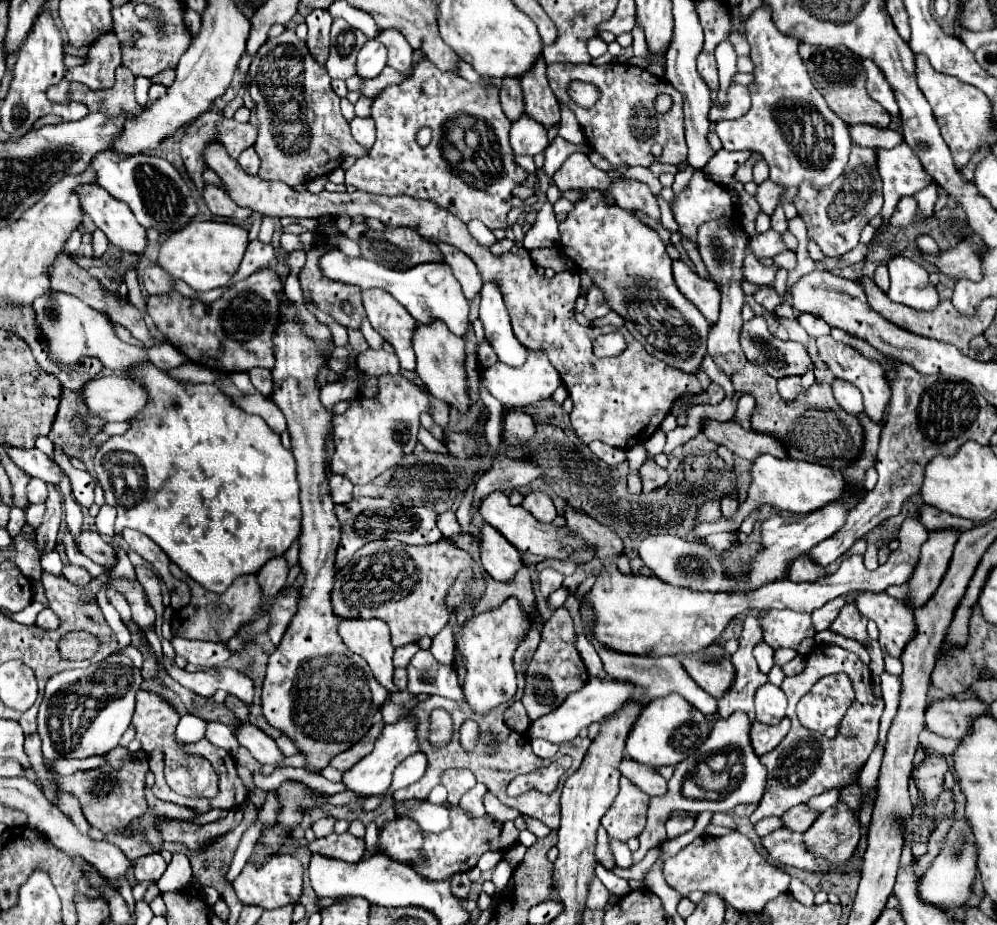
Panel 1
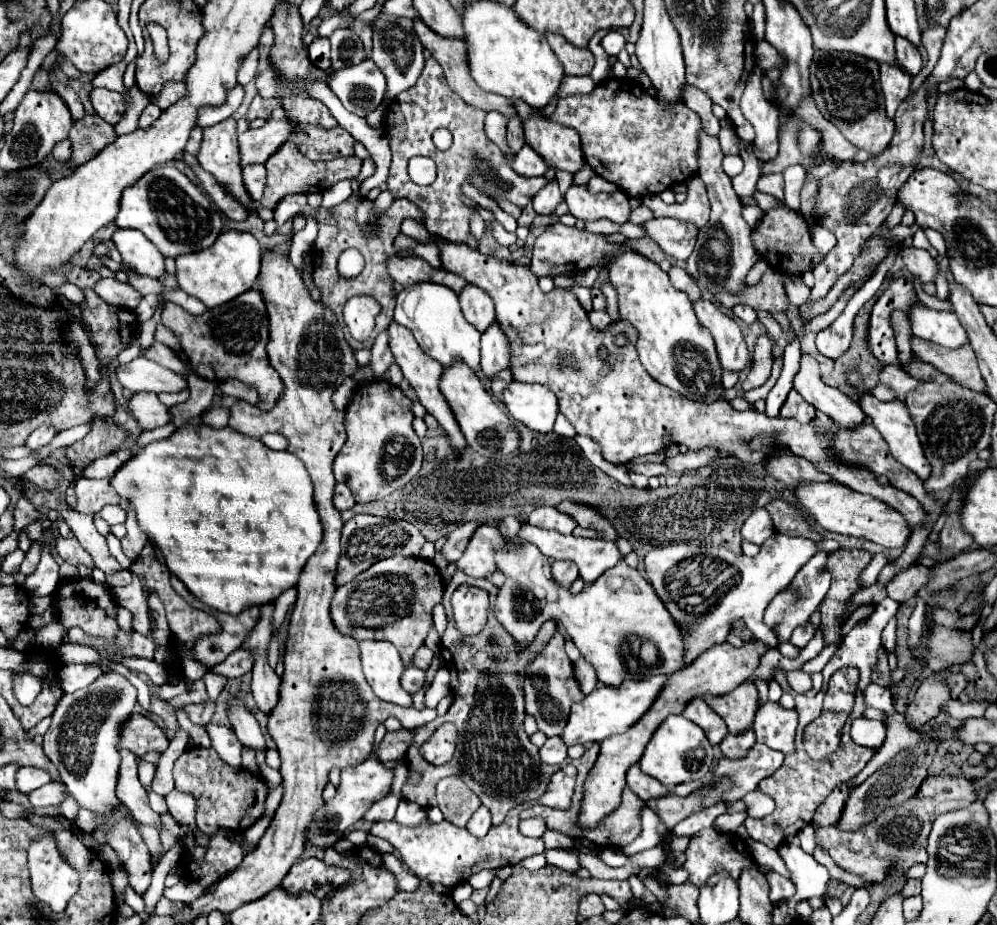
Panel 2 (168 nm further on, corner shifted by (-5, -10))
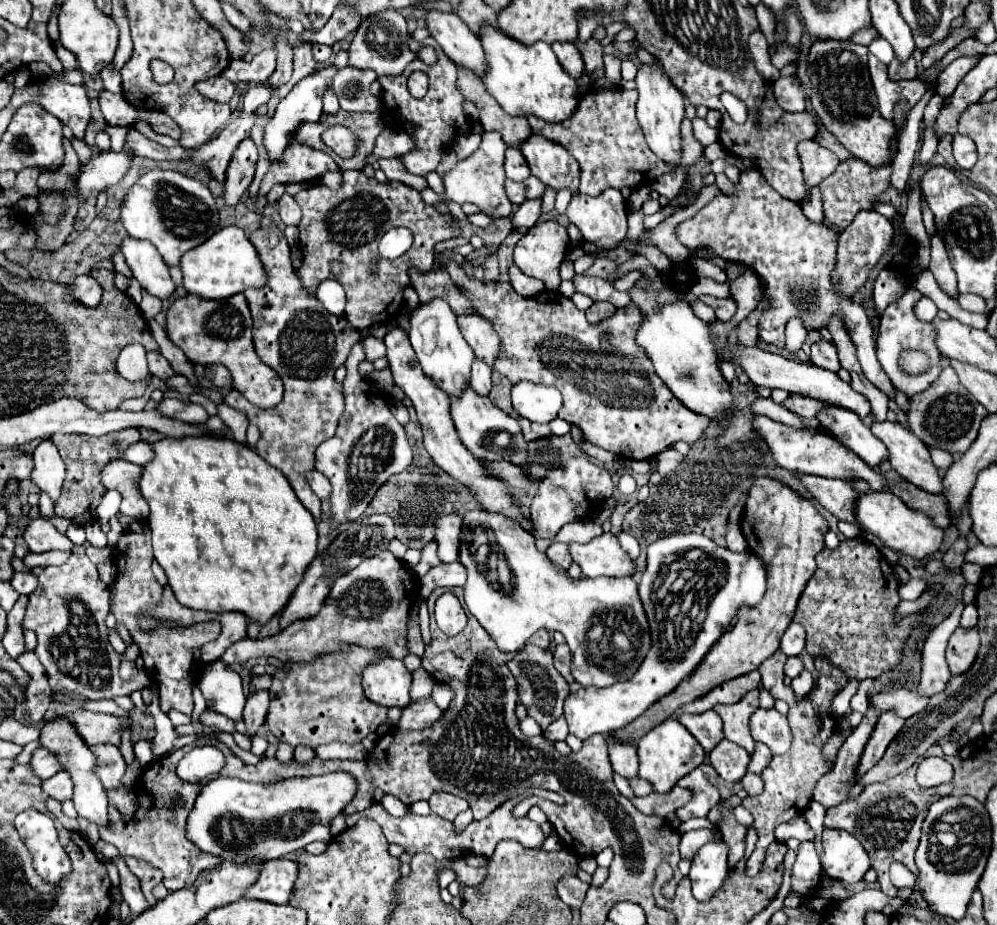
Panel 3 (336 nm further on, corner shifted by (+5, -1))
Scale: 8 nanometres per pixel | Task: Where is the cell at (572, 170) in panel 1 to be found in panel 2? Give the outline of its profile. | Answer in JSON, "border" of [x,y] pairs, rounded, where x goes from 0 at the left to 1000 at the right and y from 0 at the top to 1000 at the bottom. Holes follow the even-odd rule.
{"border":[[[573,200],[567,209],[567,219],[571,222],[571,230],[583,239],[611,237],[615,241],[629,241],[633,232],[631,215],[625,206],[595,211],[587,200]]]}

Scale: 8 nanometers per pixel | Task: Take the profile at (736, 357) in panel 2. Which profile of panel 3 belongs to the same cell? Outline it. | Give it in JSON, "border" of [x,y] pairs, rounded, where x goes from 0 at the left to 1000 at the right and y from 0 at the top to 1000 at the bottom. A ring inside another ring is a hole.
{"border":[[[741,370],[739,372],[729,372],[725,378],[719,378],[719,385],[721,385],[721,389],[741,391],[741,396],[753,409],[755,415],[769,417],[769,419],[785,419],[789,424],[799,424],[799,426],[805,426],[805,428],[813,428],[813,430],[819,430],[819,432],[827,432],[827,435],[838,437],[838,439],[848,439],[848,441],[856,443],[858,448],[862,448],[864,452],[868,452],[874,445],[872,432],[868,432],[866,426],[858,424],[838,402],[819,398],[817,394],[809,394],[809,391],[785,387],[783,383],[767,381],[767,378],[759,376],[759,374],[757,376],[749,376],[745,372],[741,372]]]}

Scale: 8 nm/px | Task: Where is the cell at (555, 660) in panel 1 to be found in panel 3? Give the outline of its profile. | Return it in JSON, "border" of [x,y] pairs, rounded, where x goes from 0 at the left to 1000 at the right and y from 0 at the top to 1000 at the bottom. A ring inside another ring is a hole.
{"border":[[[529,696],[523,705],[517,707],[517,711],[509,718],[513,729],[519,735],[519,746],[521,746],[521,759],[529,765],[531,774],[539,778],[543,789],[549,789],[553,781],[565,774],[565,757],[571,750],[571,739],[567,733],[557,724],[555,720],[555,707],[553,703],[545,703],[541,698]]]}

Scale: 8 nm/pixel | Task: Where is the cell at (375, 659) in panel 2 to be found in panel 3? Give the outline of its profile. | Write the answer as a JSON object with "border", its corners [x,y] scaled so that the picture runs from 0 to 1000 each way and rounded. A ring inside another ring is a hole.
{"border":[[[380,701],[380,711],[366,720],[364,724],[364,746],[370,757],[382,761],[382,763],[402,763],[406,765],[412,759],[410,752],[410,742],[412,742],[412,729],[406,724],[404,714],[396,714],[386,701]]]}

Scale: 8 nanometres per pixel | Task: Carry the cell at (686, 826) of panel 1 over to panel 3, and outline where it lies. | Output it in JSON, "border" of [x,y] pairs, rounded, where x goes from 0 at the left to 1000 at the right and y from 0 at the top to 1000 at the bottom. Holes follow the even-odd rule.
{"border":[[[697,830],[693,837],[685,839],[679,850],[685,850],[685,852],[693,852],[695,854],[695,865],[689,867],[687,871],[683,871],[677,882],[681,886],[691,886],[691,884],[707,884],[709,878],[723,865],[721,856],[717,850],[711,848],[711,843],[707,841],[707,837]]]}

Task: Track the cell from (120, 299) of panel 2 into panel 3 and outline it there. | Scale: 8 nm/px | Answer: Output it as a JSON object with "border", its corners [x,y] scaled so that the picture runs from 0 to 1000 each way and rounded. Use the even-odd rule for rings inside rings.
{"border":[[[89,296],[77,298],[75,305],[71,307],[71,314],[73,314],[73,320],[77,322],[77,326],[81,326],[85,331],[97,331],[103,320],[101,307],[97,307],[97,303]]]}

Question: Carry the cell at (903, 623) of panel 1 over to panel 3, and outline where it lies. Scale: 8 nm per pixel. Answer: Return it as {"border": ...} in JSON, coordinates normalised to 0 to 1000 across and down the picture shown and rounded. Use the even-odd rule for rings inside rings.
{"border":[[[980,677],[976,679],[960,679],[950,696],[950,716],[954,729],[966,729],[976,718],[976,711],[982,703],[982,685]]]}

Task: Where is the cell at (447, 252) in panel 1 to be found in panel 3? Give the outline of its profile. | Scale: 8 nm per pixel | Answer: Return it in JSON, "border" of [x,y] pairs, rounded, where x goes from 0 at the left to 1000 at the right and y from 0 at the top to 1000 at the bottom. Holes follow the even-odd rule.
{"border":[[[480,337],[460,339],[458,348],[462,355],[462,361],[472,372],[476,385],[484,387],[492,396],[494,387],[501,383],[501,363],[496,359],[494,348],[484,344]]]}

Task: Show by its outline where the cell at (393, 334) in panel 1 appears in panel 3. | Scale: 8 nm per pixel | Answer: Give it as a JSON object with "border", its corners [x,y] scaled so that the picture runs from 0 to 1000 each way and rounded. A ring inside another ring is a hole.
{"border":[[[398,352],[398,355],[392,355],[384,368],[386,368],[386,374],[388,374],[388,389],[390,389],[390,398],[394,402],[394,411],[412,430],[412,435],[414,435],[414,441],[416,441],[418,452],[420,452],[422,463],[424,463],[426,486],[430,489],[430,493],[434,495],[434,499],[442,508],[446,508],[452,515],[456,515],[462,523],[470,525],[478,534],[478,541],[486,547],[486,551],[507,556],[511,560],[519,562],[527,573],[533,573],[533,564],[531,562],[525,562],[521,547],[515,545],[515,541],[511,536],[511,528],[505,521],[498,521],[494,517],[488,517],[486,510],[484,510],[484,504],[480,502],[480,497],[476,497],[476,493],[460,478],[460,471],[458,471],[456,461],[454,461],[454,454],[450,450],[450,430],[438,417],[438,413],[434,409],[430,409],[422,400],[422,396],[420,396],[420,391],[418,391],[418,387],[414,383],[414,376],[410,372],[408,359]]]}

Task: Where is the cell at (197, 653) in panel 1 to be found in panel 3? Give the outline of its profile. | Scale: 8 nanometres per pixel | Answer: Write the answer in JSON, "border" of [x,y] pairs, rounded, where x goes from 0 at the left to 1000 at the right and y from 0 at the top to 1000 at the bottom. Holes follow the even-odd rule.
{"border":[[[390,595],[380,597],[374,603],[366,603],[358,614],[336,627],[322,659],[300,672],[290,675],[270,690],[244,690],[230,698],[222,709],[228,720],[246,718],[252,711],[276,709],[282,716],[310,716],[322,707],[334,705],[342,694],[360,696],[364,701],[386,701],[395,711],[404,714],[408,699],[408,668],[420,642],[420,627],[416,621]]]}

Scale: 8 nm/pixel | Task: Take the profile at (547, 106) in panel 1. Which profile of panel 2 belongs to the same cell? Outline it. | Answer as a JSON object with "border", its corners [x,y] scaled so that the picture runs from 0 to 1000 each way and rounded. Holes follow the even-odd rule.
{"border":[[[535,124],[527,129],[527,155],[535,159],[553,183],[563,183],[577,189],[587,172],[583,152],[577,139],[561,137],[553,129]]]}

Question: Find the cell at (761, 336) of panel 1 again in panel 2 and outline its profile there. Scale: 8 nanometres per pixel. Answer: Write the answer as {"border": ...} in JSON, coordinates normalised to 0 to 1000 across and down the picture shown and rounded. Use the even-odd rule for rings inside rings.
{"border":[[[813,384],[803,386],[803,397],[797,405],[795,418],[807,429],[809,436],[813,436],[819,444],[831,449],[844,464],[862,462],[868,455],[868,449],[860,434],[823,412],[821,395]]]}

